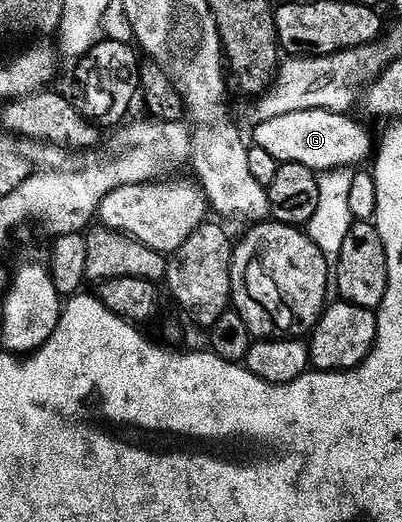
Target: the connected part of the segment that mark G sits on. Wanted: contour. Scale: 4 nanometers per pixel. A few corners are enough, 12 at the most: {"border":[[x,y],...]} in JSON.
{"border":[[347,113],[257,121],[251,141],[279,164],[321,172],[373,157]]}

